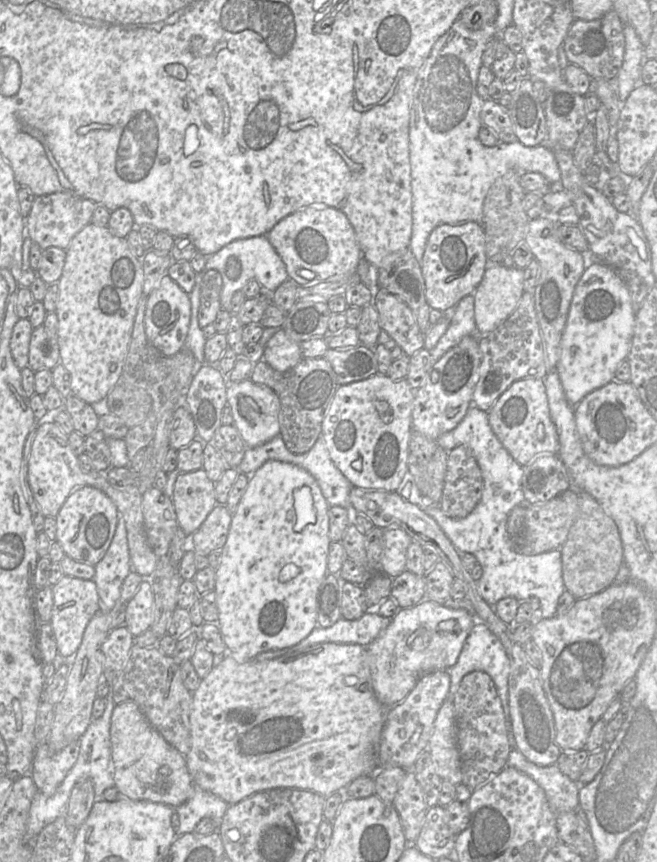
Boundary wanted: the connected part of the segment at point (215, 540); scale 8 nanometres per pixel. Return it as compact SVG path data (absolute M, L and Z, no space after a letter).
M216 504L199 529L190 536L189 547L195 553L208 555L221 550L227 540L232 512L225 504Z

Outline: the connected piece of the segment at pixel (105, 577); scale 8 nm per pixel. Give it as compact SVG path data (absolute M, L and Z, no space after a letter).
M120 516L109 548L95 565L93 581L97 586L100 611L110 611L120 600L122 584L131 571L126 526Z

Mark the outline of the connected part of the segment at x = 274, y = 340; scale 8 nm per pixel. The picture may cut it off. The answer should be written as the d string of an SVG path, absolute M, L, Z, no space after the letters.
M280 328L265 345L263 359L274 370L286 372L303 359L300 343L292 340L283 328Z

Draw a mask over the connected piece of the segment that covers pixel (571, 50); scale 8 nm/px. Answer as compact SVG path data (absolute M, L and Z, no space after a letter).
M614 10L591 21L575 19L563 43L569 62L581 67L592 79L615 78L624 60L624 26Z

